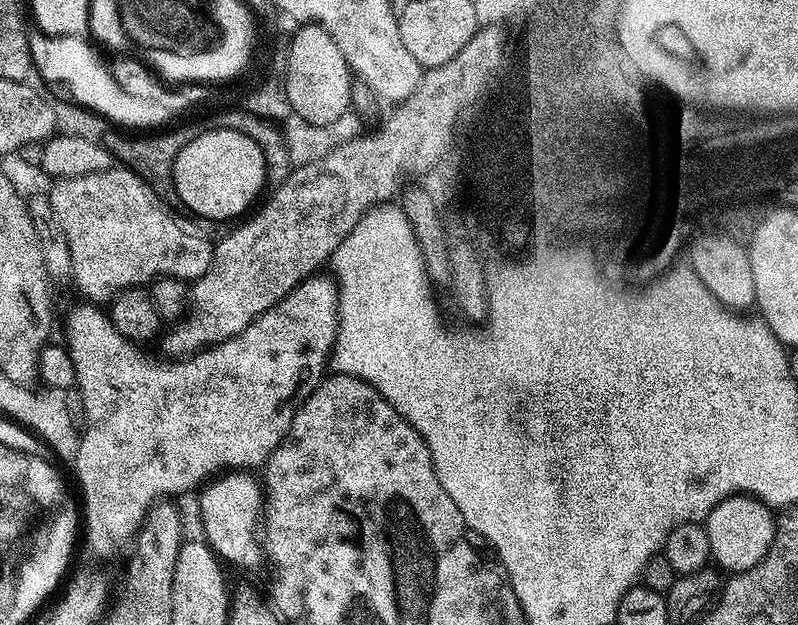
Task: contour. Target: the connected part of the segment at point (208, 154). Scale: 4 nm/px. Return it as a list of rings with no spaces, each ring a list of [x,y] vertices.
[[[209,126],[205,132],[181,143],[178,158],[170,165],[172,185],[176,187],[181,205],[208,220],[235,221],[243,217],[243,212],[261,199],[260,191],[266,188],[268,178],[266,158],[254,138],[246,138],[246,134],[238,130],[215,126]]]

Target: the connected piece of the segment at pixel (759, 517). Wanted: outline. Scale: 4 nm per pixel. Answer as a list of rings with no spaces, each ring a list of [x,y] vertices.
[[[751,494],[727,496],[725,500],[718,502],[718,506],[714,506],[714,510],[710,510],[706,521],[712,560],[728,574],[745,572],[758,566],[758,562],[766,558],[774,542],[777,523],[773,509],[757,500],[755,496]]]

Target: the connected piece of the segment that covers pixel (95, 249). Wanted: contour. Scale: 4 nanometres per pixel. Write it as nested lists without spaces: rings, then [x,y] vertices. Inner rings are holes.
[[[113,166],[98,174],[82,174],[82,178],[58,180],[51,186],[53,187],[52,192],[47,193],[47,198],[54,210],[54,218],[58,218],[58,226],[62,230],[62,234],[66,234],[66,242],[70,245],[70,262],[74,262],[74,274],[72,275],[74,288],[77,288],[88,299],[85,301],[100,302],[96,300],[104,300],[104,302],[111,302],[117,294],[125,292],[127,288],[139,288],[147,285],[158,276],[173,276],[179,280],[191,282],[197,280],[202,274],[206,274],[212,261],[213,241],[211,239],[208,241],[194,225],[187,224],[182,217],[176,216],[180,214],[161,202],[158,194],[154,194],[154,190],[150,190],[148,183],[141,180],[139,176],[135,176],[130,169],[123,166]]]

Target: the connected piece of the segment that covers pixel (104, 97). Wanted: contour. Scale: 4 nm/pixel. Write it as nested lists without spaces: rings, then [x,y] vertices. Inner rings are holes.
[[[39,30],[33,31],[28,38],[32,67],[48,84],[57,84],[69,92],[75,103],[90,108],[105,120],[116,124],[133,124],[137,129],[144,130],[144,112],[136,112],[132,108],[131,91],[119,84],[108,73],[100,56],[88,45],[89,41],[82,36],[49,36]]]

